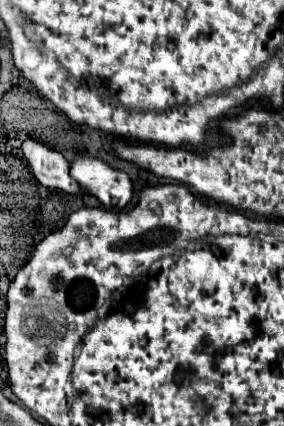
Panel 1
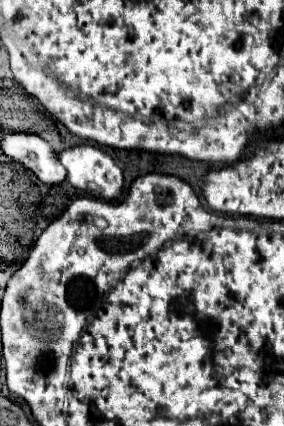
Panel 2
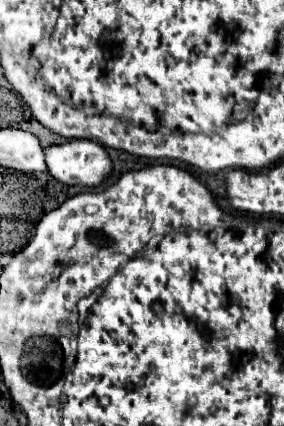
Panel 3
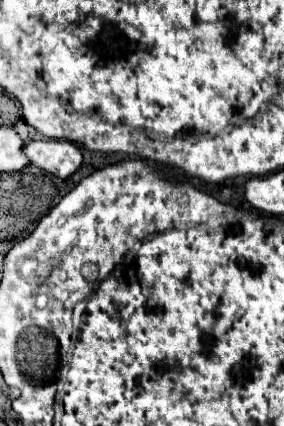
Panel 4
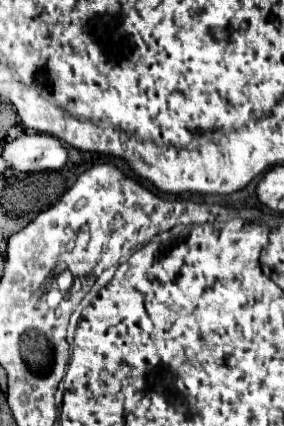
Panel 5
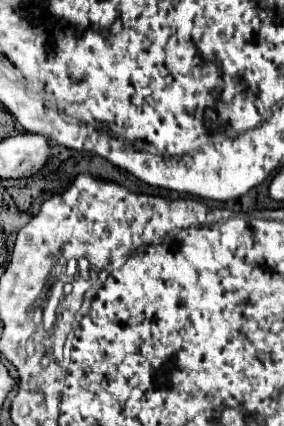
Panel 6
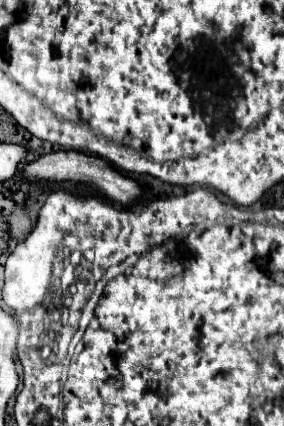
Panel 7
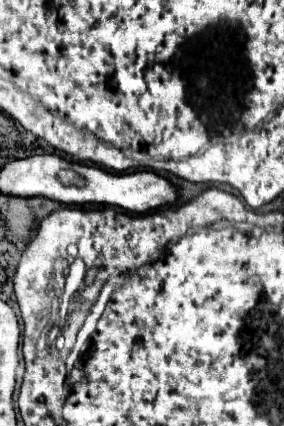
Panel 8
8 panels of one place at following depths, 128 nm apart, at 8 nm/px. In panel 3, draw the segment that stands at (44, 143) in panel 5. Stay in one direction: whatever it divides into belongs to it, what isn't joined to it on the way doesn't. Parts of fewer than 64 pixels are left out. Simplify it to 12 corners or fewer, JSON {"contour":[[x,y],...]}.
{"contour":[[92,140],[44,148],[64,184],[98,186],[112,170]]}

